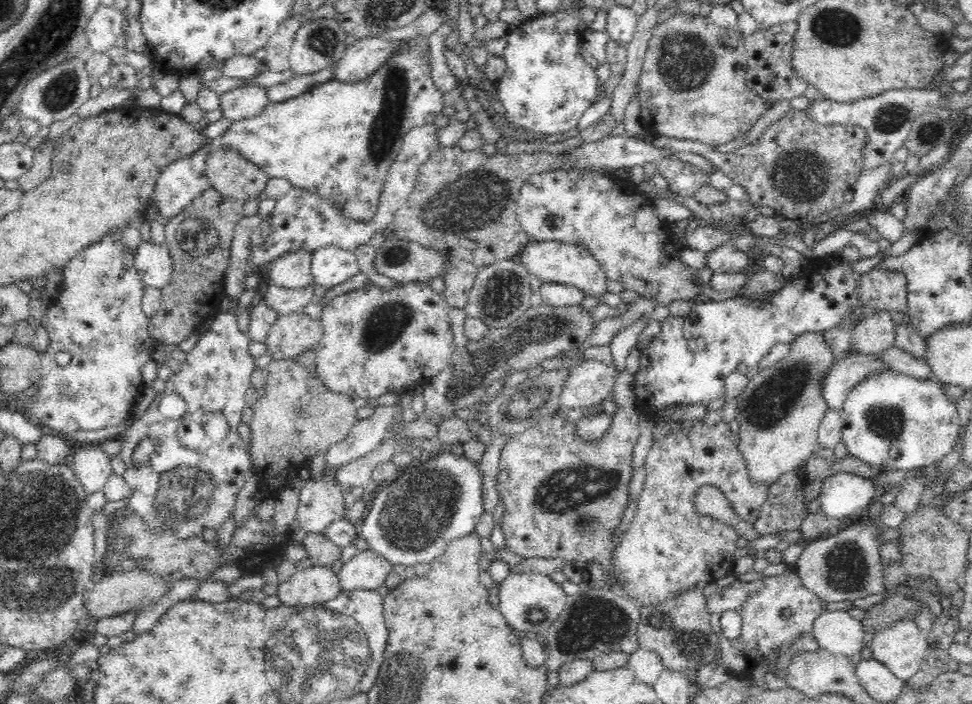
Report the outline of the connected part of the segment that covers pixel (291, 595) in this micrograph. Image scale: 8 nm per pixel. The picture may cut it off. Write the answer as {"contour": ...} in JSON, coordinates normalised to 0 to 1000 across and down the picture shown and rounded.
{"contour":[[[321,804],[305,811],[285,832],[285,848],[292,861],[310,864],[334,857],[351,842],[348,817],[340,805]]]}

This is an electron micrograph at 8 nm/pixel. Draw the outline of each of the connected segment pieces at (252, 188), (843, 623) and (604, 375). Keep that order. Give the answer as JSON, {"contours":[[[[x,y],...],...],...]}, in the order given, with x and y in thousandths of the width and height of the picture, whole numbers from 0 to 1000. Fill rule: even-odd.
{"contours":[[[[222,210],[211,227],[211,259],[228,278],[257,287],[272,270],[277,251],[240,210]]],[[[846,868],[834,899],[844,922],[858,930],[877,932],[888,920],[890,895],[886,881],[874,876],[872,868]]],[[[601,510],[588,521],[582,551],[576,560],[576,582],[603,581],[617,575],[631,557],[635,527],[631,517]]]]}

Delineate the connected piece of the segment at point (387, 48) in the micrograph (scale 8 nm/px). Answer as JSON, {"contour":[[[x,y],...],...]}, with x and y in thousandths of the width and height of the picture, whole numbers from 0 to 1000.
{"contour":[[[391,53],[366,57],[342,97],[342,111],[350,116],[374,114],[389,97],[393,97],[414,63],[412,57],[396,57]]]}

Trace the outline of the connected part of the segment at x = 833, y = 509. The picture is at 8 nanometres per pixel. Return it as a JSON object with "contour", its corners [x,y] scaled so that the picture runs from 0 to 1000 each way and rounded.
{"contour":[[[872,670],[857,673],[846,683],[842,727],[854,737],[883,737],[906,696],[895,679]]]}

